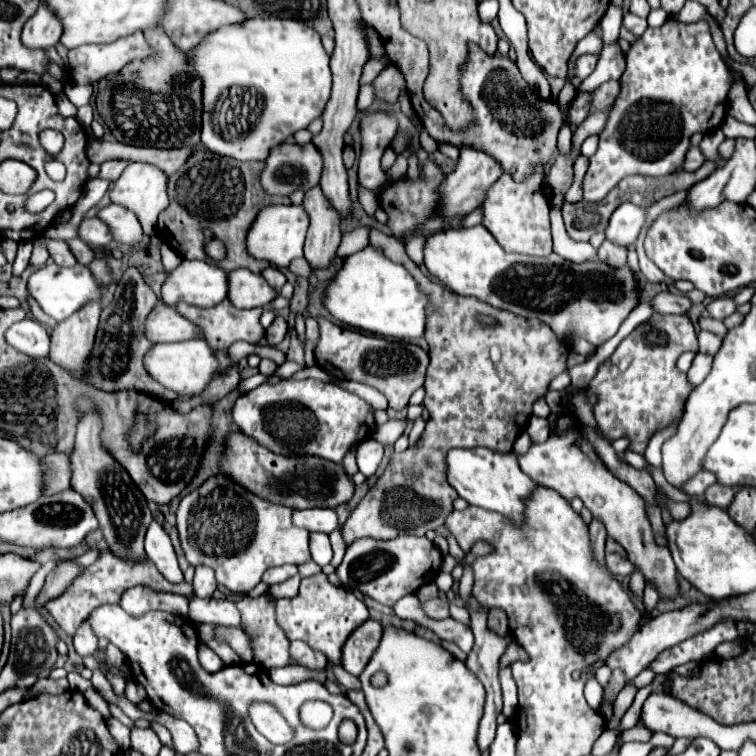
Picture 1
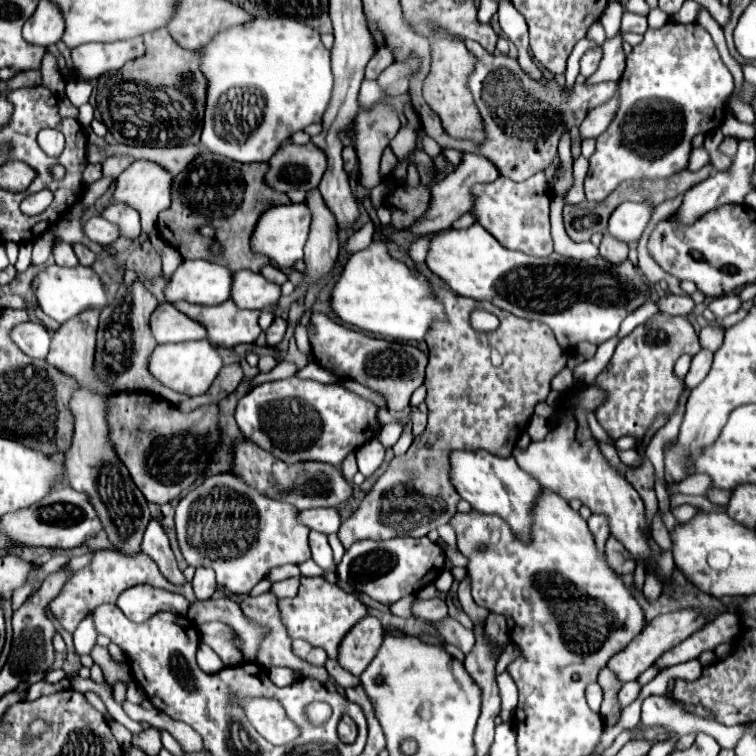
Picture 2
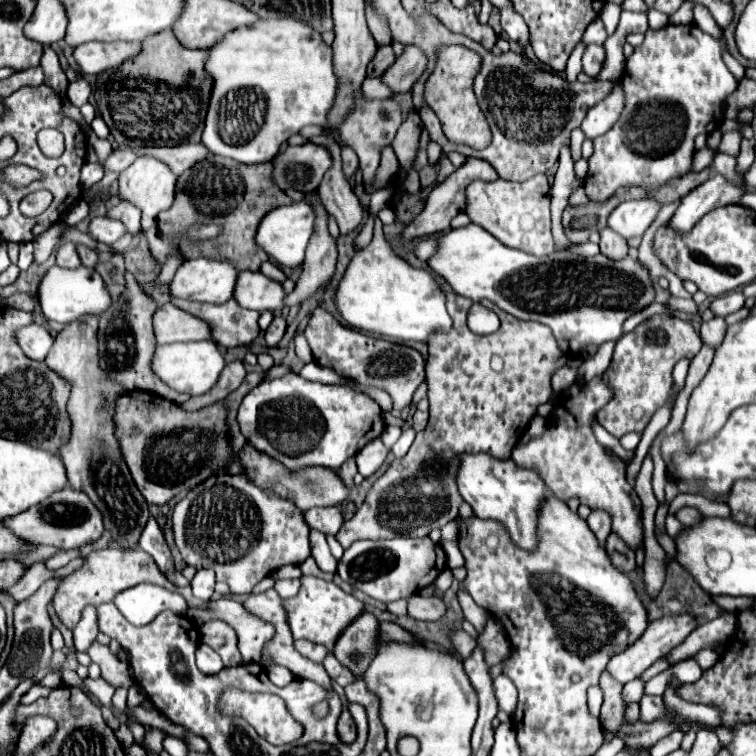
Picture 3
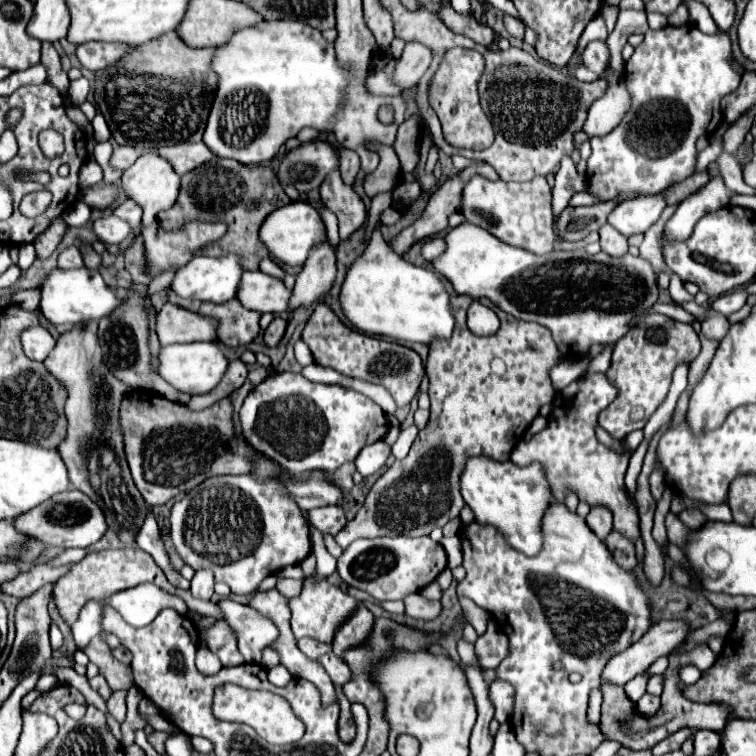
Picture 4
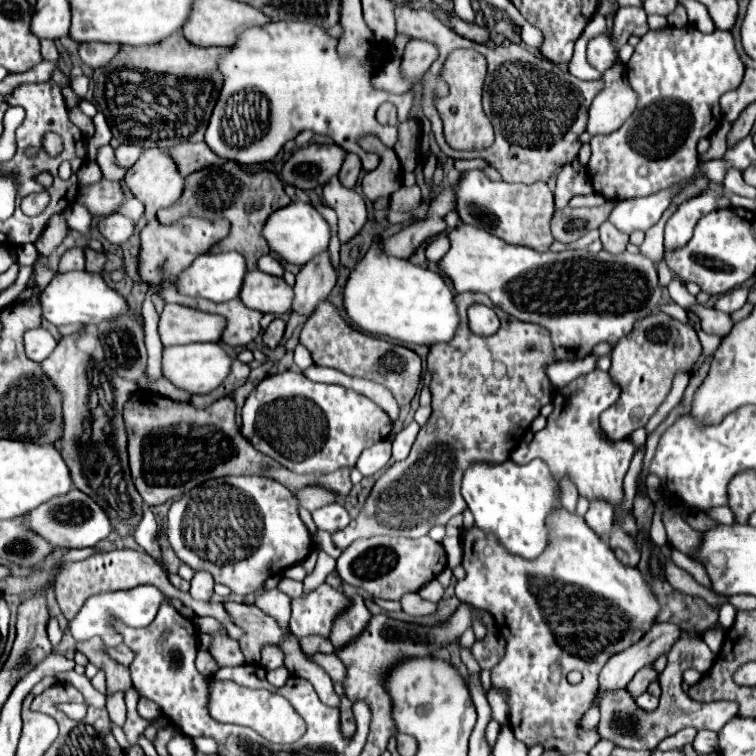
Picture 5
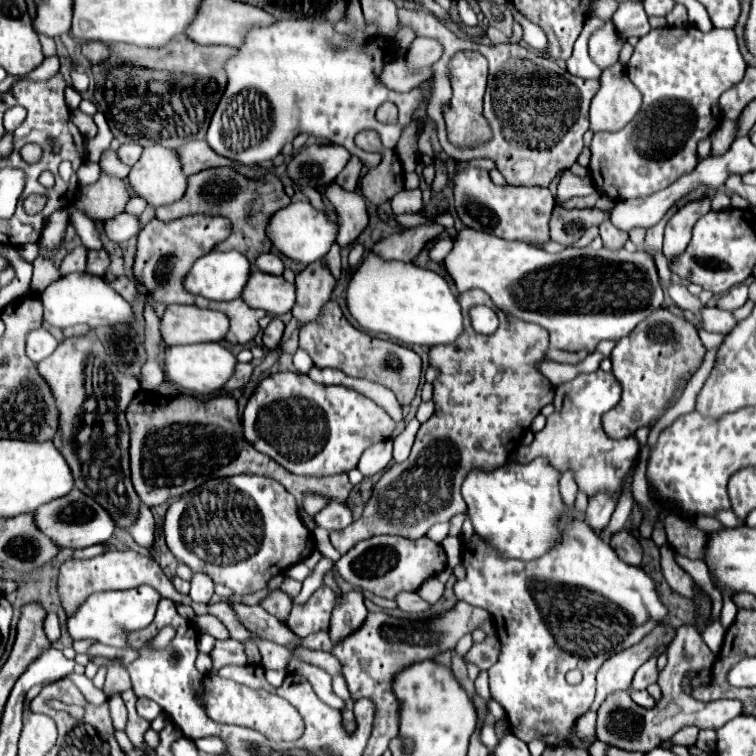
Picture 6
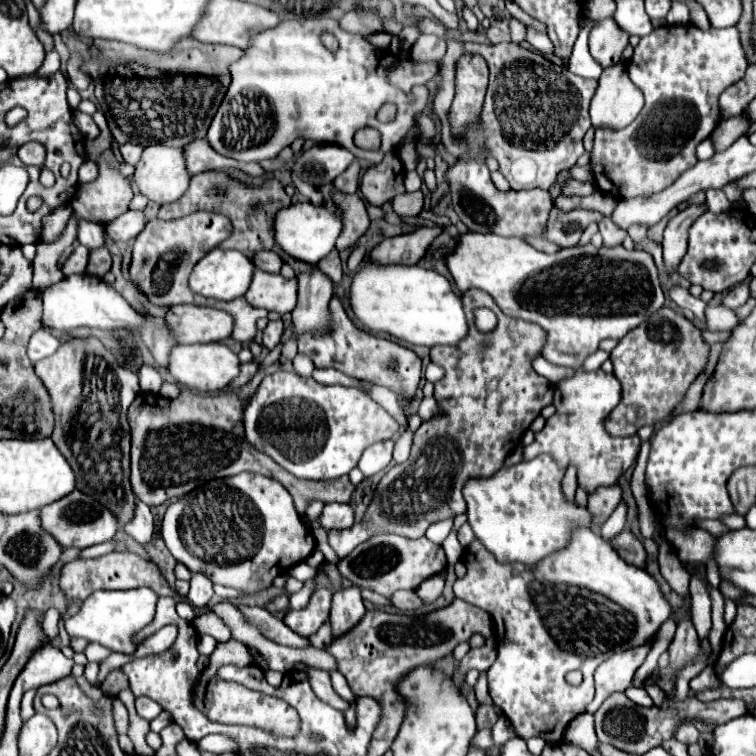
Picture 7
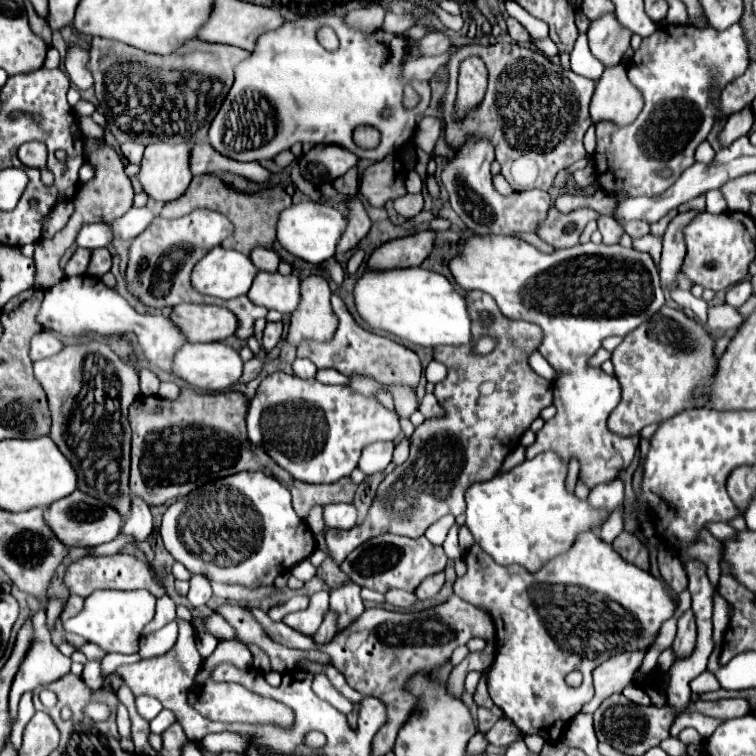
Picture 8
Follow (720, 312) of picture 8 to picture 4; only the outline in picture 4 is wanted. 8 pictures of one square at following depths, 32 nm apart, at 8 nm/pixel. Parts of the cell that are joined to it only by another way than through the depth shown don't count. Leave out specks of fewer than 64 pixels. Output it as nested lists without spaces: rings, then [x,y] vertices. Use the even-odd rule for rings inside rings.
[[[695,301],[686,302],[684,304],[676,304],[684,308],[684,310],[690,314],[694,316],[700,316],[700,318],[702,318],[702,332],[704,332],[708,338],[722,340],[722,338],[728,334],[728,330],[730,330],[730,324],[724,314],[720,314],[720,312],[714,312],[714,310],[710,308],[702,308],[702,306],[698,306]]]

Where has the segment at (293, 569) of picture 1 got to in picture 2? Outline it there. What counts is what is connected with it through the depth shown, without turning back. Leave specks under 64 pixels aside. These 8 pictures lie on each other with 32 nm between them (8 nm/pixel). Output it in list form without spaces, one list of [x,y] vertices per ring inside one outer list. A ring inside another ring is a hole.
[[[280,566],[280,568],[274,568],[272,572],[268,572],[268,580],[272,580],[272,582],[278,582],[278,580],[286,580],[286,578],[296,578],[296,576],[300,576],[300,570],[298,570],[298,566]]]

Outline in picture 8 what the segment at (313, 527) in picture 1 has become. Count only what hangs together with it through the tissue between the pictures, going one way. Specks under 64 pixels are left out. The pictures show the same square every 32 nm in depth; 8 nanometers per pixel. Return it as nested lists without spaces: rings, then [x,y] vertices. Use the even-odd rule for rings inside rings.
[[[328,504],[328,508],[324,508],[326,528],[350,530],[356,526],[356,516],[358,512],[354,504]]]

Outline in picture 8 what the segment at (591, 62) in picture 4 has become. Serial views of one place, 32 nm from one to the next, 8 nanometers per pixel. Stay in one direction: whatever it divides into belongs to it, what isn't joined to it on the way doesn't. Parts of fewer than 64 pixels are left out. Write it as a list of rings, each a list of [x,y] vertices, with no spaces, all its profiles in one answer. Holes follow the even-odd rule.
[[[606,12],[592,20],[588,28],[588,42],[592,54],[606,66],[616,66],[622,62],[626,50],[630,48],[632,32],[622,26],[614,12]]]

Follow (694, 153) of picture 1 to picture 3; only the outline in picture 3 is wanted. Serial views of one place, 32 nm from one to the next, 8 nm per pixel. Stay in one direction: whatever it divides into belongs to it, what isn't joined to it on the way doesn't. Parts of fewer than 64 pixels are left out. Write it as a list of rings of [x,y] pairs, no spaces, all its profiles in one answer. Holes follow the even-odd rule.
[[[702,148],[702,150],[696,150],[696,156],[694,156],[694,172],[700,172],[704,168],[708,168],[712,162],[714,162],[714,156],[718,154],[718,148]]]

